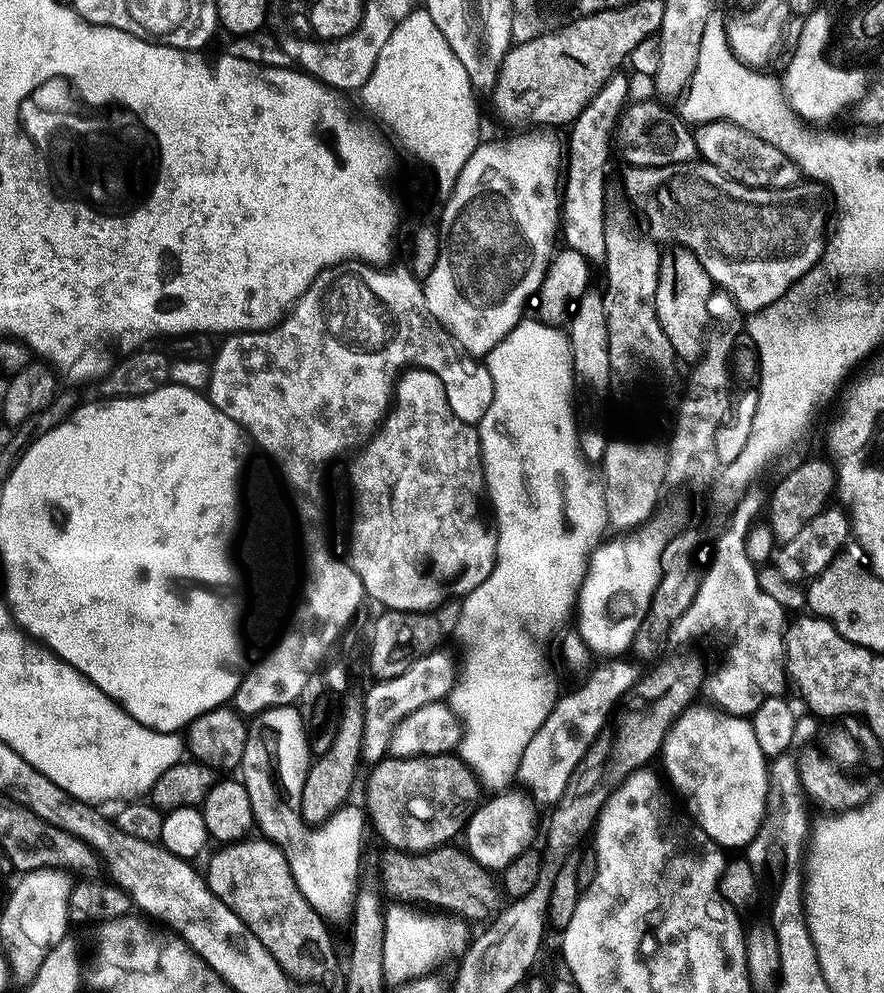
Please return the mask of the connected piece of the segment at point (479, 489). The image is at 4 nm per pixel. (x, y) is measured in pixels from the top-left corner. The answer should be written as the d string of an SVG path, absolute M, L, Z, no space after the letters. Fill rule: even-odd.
M410 368L401 375L399 380L397 380L391 411L385 416L384 422L380 425L376 435L373 436L371 440L367 441L367 444L359 451L359 454L352 461L352 486L353 489L358 490L358 510L360 506L360 513L357 514L356 525L352 528L352 549L349 550L348 556L346 555L346 560L350 567L358 574L358 578L362 582L365 593L367 593L371 599L373 596L378 603L384 604L380 606L394 612L431 612L438 609L437 607L439 604L444 604L447 600L454 599L455 596L457 596L457 598L468 596L475 588L482 586L482 582L486 582L486 578L490 574L490 570L496 561L496 533L490 527L489 521L487 524L487 522L484 521L483 514L480 513L480 500L482 504L482 493L485 491L484 467L482 466L482 458L480 457L480 434L477 425L467 424L462 418L458 418L458 414L454 414L454 410L450 410L450 402L446 402L446 390L442 386L442 380L438 378L436 374L425 368Z

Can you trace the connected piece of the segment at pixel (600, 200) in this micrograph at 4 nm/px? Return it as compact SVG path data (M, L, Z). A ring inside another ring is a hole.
M617 74L609 78L607 82L602 86L602 90L598 90L594 94L594 98L588 103L582 110L582 114L578 114L578 118L573 120L568 132L568 144L566 140L566 175L562 180L562 203L560 205L560 227L562 229L562 240L567 247L578 250L578 254L582 254L582 258L588 260L589 265L600 266L603 265L606 258L606 222L604 221L604 210L606 207L606 199L604 200L604 170L608 166L608 155L614 152L614 133L617 124L620 122L620 114L624 111L626 105L629 103L630 97L628 97L628 80L623 74Z

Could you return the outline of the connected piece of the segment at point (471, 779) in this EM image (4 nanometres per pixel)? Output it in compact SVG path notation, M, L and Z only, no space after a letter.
M457 755L388 756L375 761L371 768L372 773L364 784L363 811L389 849L428 852L455 841L452 839L459 832L461 835L477 803L478 781Z

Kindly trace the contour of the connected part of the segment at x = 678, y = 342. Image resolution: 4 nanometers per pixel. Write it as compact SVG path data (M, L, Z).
M668 246L661 251L656 313L662 326L662 334L666 334L670 346L681 361L683 359L691 361L702 350L702 339L705 337L709 321L706 302L713 290L714 285L706 274L702 262L698 262L698 258L690 249Z

